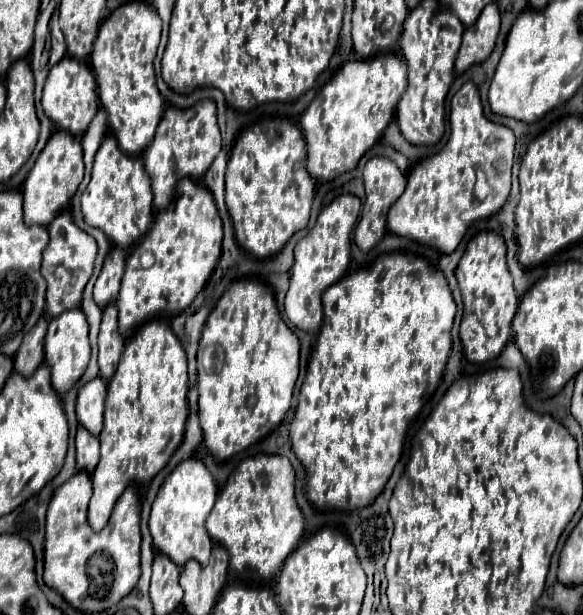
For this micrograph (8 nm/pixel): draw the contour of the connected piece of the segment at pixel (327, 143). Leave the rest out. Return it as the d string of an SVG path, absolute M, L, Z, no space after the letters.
M393 53L345 63L301 117L309 175L313 179L331 181L337 175L355 169L359 159L381 139L405 89L407 63Z

